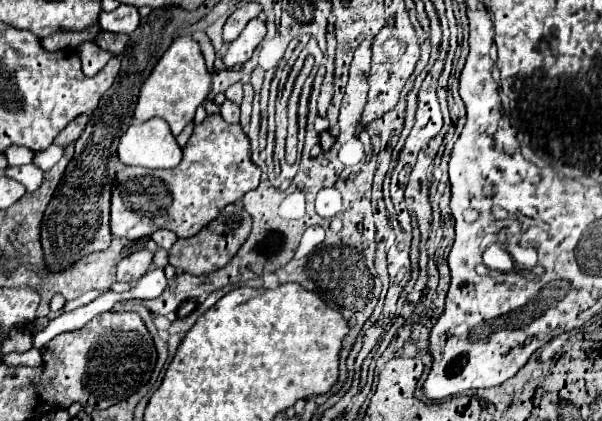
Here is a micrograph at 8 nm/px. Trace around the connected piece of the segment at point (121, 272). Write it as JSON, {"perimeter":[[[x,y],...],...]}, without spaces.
{"perimeter":[[[140,249],[132,255],[126,255],[116,265],[116,279],[124,283],[134,283],[148,271],[150,263],[152,263],[152,253],[148,249]]]}

